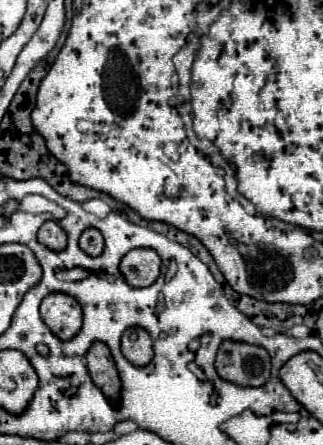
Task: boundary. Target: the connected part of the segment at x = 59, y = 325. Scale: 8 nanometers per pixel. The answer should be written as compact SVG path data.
M51 293L41 301L45 325L63 341L73 339L81 329L81 305L65 293Z

